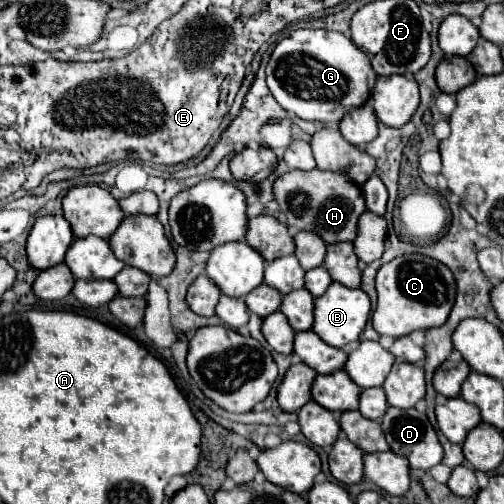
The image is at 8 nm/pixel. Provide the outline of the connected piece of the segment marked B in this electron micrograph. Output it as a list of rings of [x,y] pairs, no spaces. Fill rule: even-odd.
[[[332,283],[322,297],[314,301],[314,327],[312,331],[332,347],[344,349],[348,343],[360,339],[370,315],[370,299],[362,289],[350,289],[342,283]]]

